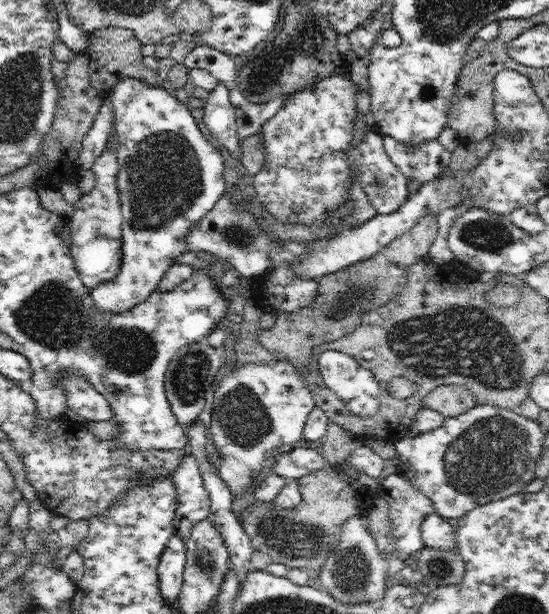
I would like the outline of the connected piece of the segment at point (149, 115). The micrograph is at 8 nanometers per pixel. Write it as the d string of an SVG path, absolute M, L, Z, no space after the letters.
M131 77L119 80L115 88L111 90L110 93L105 94L103 99L111 100L111 106L113 106L113 131L112 137L115 140L115 158L117 158L117 164L119 164L119 173L117 176L117 187L119 190L119 197L122 209L122 237L121 248L123 248L123 259L121 259L121 269L117 273L115 279L111 281L105 281L105 283L99 283L97 287L93 287L90 290L91 297L97 306L97 309L104 313L125 313L125 311L131 311L135 305L143 303L151 293L158 289L159 282L168 267L171 267L174 263L177 263L177 257L183 255L186 252L186 239L187 234L191 231L191 227L201 221L207 213L211 212L211 208L214 207L216 201L221 199L221 196L225 193L226 180L223 177L223 169L225 169L224 160L221 153L207 142L205 136L201 134L201 131L195 123L195 119L191 115L191 108L187 103L181 103L179 99L176 99L172 90L169 87L157 88L148 83L145 83L139 79L132 79Z

